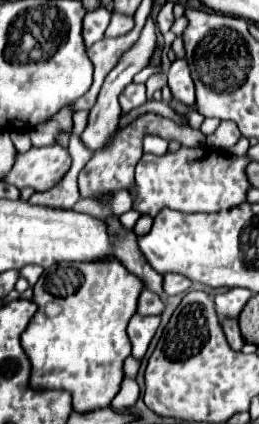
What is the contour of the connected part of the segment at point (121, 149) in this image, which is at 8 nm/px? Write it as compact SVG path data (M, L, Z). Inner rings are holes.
M151 112L143 114L137 120L133 120L131 124L127 124L117 134L117 138L113 140L113 144L109 148L97 150L93 154L93 158L87 162L87 166L81 170L81 174L79 174L79 192L81 192L81 198L109 196L109 194L115 194L119 190L129 190L135 196L135 178L133 178L133 172L135 172L135 166L137 166L139 158L143 156L143 138L147 134L165 138L167 142L177 140L185 148L201 148L201 146L205 146L205 138L207 138L201 130L195 130L195 128L189 128L189 126L179 126L173 120L163 118L159 114L151 114Z

